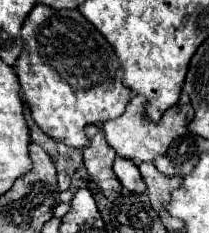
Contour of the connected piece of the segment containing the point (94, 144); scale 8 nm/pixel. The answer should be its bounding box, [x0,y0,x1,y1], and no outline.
[84,131,122,201]

